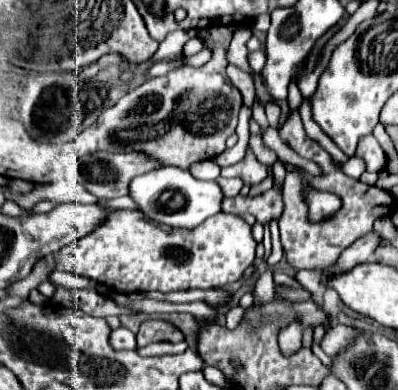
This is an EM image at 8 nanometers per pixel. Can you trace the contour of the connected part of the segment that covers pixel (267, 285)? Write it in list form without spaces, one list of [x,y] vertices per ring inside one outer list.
[[[266,269],[260,279],[256,281],[256,289],[254,289],[254,297],[258,303],[268,303],[270,299],[274,299],[274,280],[273,273],[270,269]]]

